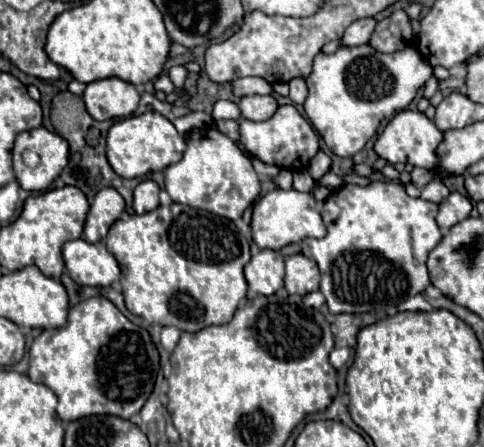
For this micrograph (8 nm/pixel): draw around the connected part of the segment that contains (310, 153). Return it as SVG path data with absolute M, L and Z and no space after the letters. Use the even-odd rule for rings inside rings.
M280 106L278 112L264 122L252 122L242 118L240 120L240 140L242 144L262 162L274 164L280 168L294 168L302 170L308 166L308 162L318 152L318 134L310 126L308 120L300 116L300 112L294 106Z

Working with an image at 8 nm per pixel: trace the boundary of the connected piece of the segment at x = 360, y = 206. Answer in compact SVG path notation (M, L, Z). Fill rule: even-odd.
M372 182L366 188L344 184L332 192L322 206L322 220L326 224L326 236L322 240L304 240L302 254L314 260L322 272L320 292L332 314L360 314L378 310L382 306L396 306L406 298L422 294L430 286L426 270L418 268L410 246L410 226L406 224L406 212L412 210L412 202L402 184Z

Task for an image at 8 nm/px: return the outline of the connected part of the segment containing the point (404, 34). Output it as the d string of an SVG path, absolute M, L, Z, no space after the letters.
M396 10L392 16L380 20L372 32L370 46L376 52L394 52L408 46L412 38L410 18L404 10Z

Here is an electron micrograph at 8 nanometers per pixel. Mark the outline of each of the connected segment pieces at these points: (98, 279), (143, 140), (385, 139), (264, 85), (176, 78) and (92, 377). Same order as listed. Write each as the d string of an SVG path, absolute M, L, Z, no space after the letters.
M82 238L64 244L64 262L72 280L80 286L110 286L120 278L116 258L102 242L90 244Z
M146 112L142 116L130 116L114 122L106 138L106 156L114 172L122 178L138 178L150 172L158 172L178 162L184 152L184 138L178 134L174 124L158 112Z
M402 110L388 122L384 132L378 136L378 140L374 144L374 150L380 158L388 160L390 164L400 162L400 164L412 164L414 167L432 170L439 165L436 148L442 142L442 138L444 138L444 133L438 130L434 122L426 118L422 112Z
M238 78L232 82L232 92L240 98L252 94L272 94L272 86L264 78Z
M182 65L174 66L169 70L168 76L171 79L172 83L174 84L174 92L177 93L181 90L187 78L187 75L188 71Z
M90 298L70 308L68 322L56 330L44 330L30 346L30 380L46 384L58 396L58 416L62 422L94 414L112 414L130 418L138 414L152 394L154 374L160 368L158 350L144 328L132 324L108 298Z

